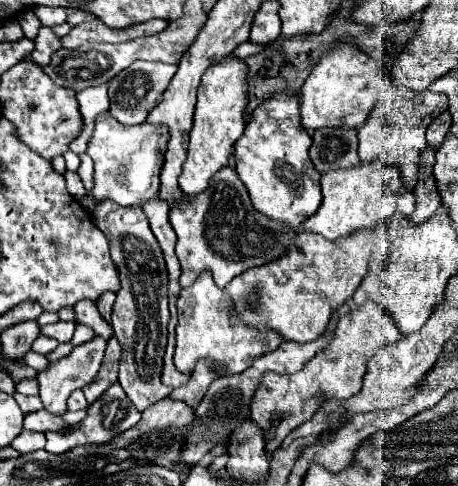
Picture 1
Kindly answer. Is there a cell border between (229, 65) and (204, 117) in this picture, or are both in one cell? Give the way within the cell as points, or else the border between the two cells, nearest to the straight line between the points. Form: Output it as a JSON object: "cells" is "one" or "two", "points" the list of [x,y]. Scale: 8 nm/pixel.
{"cells":"one","points":[[233,77],[222,100]]}

